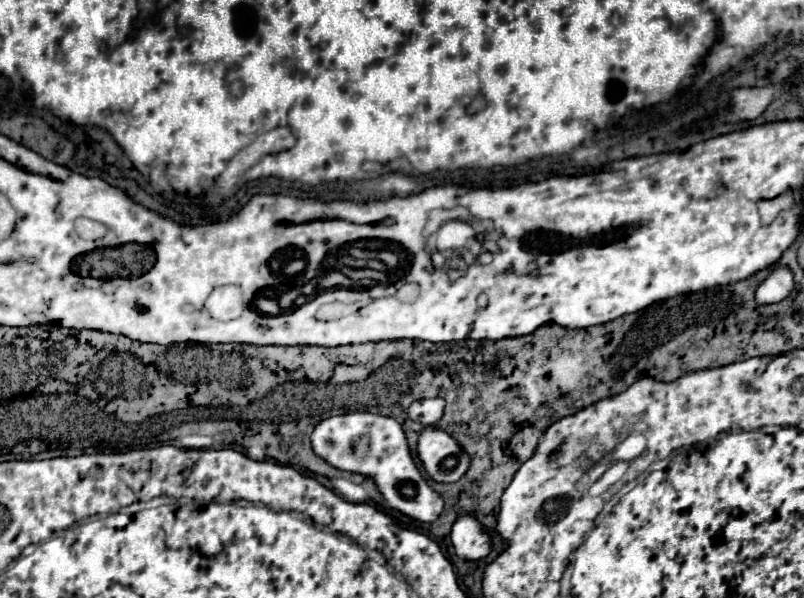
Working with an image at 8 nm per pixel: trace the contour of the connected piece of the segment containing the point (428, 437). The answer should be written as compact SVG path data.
M426 427L420 433L418 457L430 479L440 483L458 481L470 465L470 457L460 449L460 445L436 427Z

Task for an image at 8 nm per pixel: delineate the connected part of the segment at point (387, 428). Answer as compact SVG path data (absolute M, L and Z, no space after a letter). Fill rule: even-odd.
M346 413L318 423L310 439L316 455L332 467L370 477L392 509L402 511L416 521L434 521L442 513L444 501L434 489L428 487L414 465L404 429L396 419L374 413ZM328 439L332 439L334 445L328 445Z

